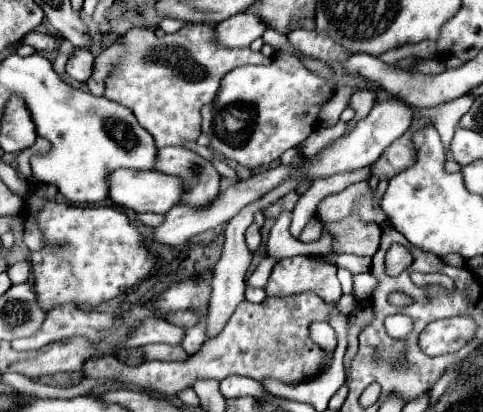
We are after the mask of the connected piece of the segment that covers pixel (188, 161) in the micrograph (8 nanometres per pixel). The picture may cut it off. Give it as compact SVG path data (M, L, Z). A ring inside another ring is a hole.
M159 148L155 170L183 180L185 192L179 204L193 208L207 208L219 196L219 172L199 154L187 148Z

